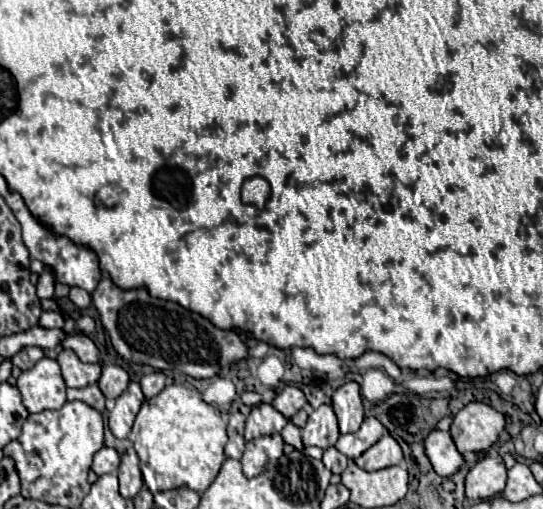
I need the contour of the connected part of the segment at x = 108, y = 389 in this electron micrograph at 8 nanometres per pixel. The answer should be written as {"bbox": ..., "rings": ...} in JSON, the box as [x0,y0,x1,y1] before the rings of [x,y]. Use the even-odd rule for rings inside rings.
{"bbox":[97,366,129,400],"rings":[[[103,366],[103,372],[97,384],[103,396],[107,396],[107,400],[115,400],[127,388],[129,376],[121,366]]]}

